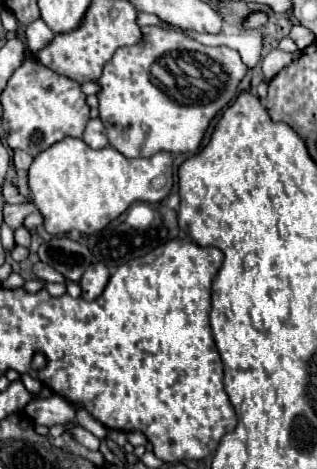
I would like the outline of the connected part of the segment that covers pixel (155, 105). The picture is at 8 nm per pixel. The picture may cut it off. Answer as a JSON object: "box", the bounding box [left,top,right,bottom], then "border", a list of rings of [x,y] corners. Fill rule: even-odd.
{"box":[98,27,248,157],"border":[[[142,27],[140,43],[132,47],[120,47],[112,59],[104,65],[98,91],[98,109],[100,119],[106,127],[108,141],[114,149],[124,153],[126,157],[150,157],[158,151],[168,153],[196,153],[210,121],[216,113],[230,105],[238,97],[238,83],[244,79],[248,67],[242,63],[238,51],[228,47],[208,47],[192,37],[184,35],[178,27]],[[168,51],[198,51],[212,59],[216,59],[222,69],[230,75],[230,83],[222,91],[222,95],[208,105],[180,105],[172,101],[164,91],[160,91],[150,79],[150,67]]]}

